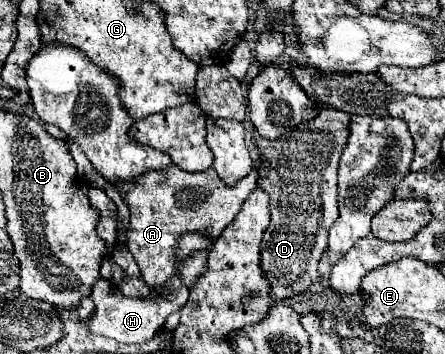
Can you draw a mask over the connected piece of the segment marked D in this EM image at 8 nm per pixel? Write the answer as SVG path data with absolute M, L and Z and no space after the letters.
M324 108L318 112L316 118L306 120L304 124L296 124L286 136L280 136L278 140L270 142L264 140L256 130L252 132L252 142L258 148L260 158L266 162L266 170L262 170L260 186L262 190L272 198L270 200L270 226L264 232L264 240L260 244L260 266L264 272L264 278L270 282L270 300L282 302L294 310L302 312L334 312L334 300L332 294L316 294L316 282L320 278L318 274L318 262L322 254L328 248L328 232L330 226L338 218L338 202L336 202L336 168L338 168L338 156L346 144L348 138L348 124L350 114L334 108Z

